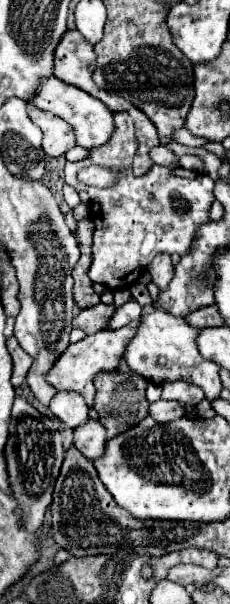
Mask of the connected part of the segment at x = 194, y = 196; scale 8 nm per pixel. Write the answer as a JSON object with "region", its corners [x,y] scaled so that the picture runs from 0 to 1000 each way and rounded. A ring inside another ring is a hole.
{"region":[[[557,187],[496,190],[496,220],[470,237],[383,247],[383,260],[339,270],[287,270],[278,290],[287,303],[330,316],[374,316],[409,336],[391,346],[391,363],[409,366],[409,399],[400,399],[400,439],[391,462],[409,469],[470,472],[478,478],[548,475],[596,467],[643,435],[687,419],[809,422],[843,399],[843,386],[870,373],[913,366],[913,339],[930,333],[930,300],[896,286],[843,286],[791,276],[739,280],[704,273],[661,273],[617,293],[583,293],[565,283],[574,260],[591,250],[583,207]],[[443,270],[452,276],[496,276],[530,283],[522,300],[487,313],[409,313],[330,300],[330,283],[391,273]]]}

